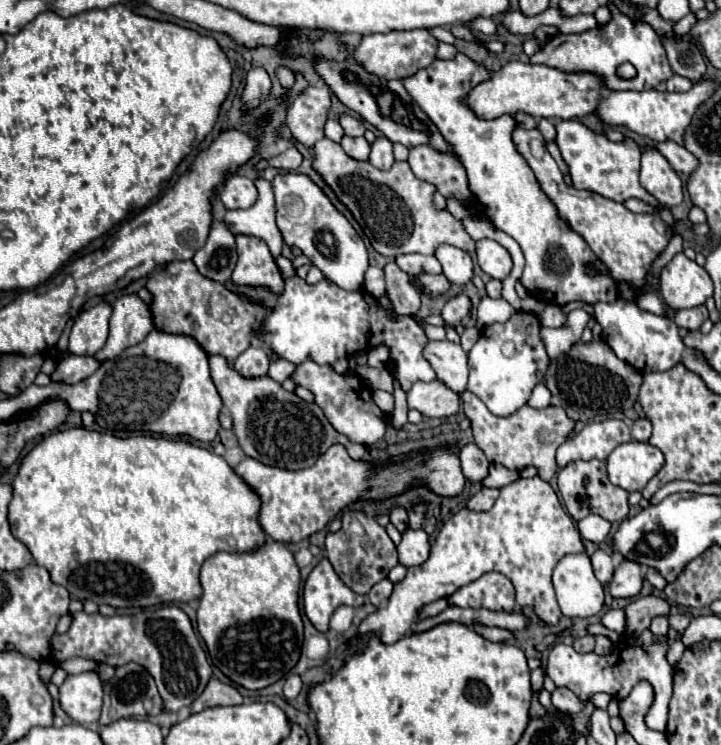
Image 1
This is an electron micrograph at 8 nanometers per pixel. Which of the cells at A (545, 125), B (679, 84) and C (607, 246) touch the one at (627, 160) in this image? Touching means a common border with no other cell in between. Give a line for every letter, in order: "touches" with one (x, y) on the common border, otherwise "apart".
A: touches (556, 131)
B: apart
C: touches (598, 194)

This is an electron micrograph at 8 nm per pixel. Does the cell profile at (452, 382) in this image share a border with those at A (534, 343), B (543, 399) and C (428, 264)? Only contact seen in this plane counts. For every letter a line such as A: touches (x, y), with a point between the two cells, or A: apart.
A: touches (467, 369)
B: apart
C: apart

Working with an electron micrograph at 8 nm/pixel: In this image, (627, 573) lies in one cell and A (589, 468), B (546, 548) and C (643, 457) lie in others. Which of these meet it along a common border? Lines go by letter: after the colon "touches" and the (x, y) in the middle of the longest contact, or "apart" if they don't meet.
A: apart
B: apart
C: apart

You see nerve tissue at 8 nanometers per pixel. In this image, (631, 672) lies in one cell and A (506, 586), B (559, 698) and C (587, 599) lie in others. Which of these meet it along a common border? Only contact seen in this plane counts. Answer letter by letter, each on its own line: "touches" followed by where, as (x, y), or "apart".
A: apart
B: touches (572, 693)
C: apart

